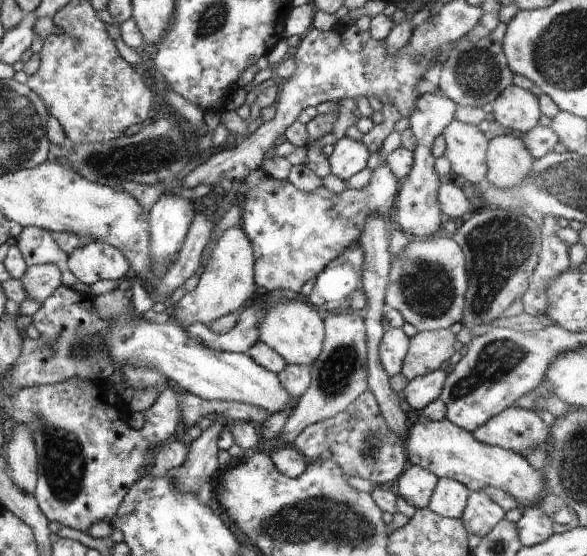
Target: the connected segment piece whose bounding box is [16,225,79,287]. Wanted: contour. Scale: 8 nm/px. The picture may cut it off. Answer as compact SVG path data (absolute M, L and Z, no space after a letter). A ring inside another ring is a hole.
M34 225L23 227L16 245L28 267L54 263L60 270L62 285L71 287L79 280L69 269L67 252L56 244L51 234L49 230Z

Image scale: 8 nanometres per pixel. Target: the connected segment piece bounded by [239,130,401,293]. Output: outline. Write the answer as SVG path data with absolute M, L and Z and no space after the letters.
M392 131L379 150L384 160L382 166L372 171L368 186L364 189L344 189L335 193L323 184L313 191L298 190L288 179L280 180L268 175L261 168L253 170L244 179L245 204L240 214L240 228L252 243L254 255L253 273L260 292L272 293L274 290L300 292L307 280L314 280L326 265L336 258L345 248L358 243L364 223L372 213L391 215L392 206L398 194L398 179L385 163L385 156L401 147L401 134Z

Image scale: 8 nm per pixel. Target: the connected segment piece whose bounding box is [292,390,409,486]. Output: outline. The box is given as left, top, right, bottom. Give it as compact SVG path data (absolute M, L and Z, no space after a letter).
M370 390L360 394L342 412L304 428L292 445L308 461L333 460L341 466L346 476L359 476L377 486L398 479L409 466L405 438L394 433L388 426L381 415L378 401Z

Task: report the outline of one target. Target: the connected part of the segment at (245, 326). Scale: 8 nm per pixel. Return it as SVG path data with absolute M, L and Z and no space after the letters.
M257 302L245 306L238 315L238 322L230 332L216 334L205 324L191 324L188 328L189 337L198 344L218 352L247 354L250 347L259 340L259 320L261 313Z

